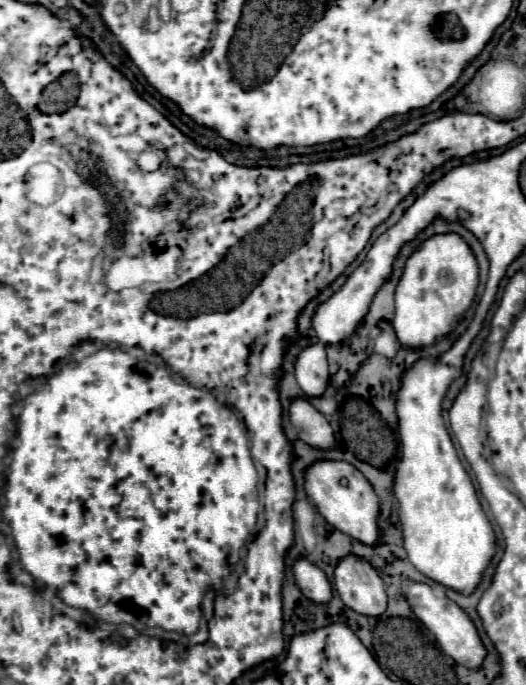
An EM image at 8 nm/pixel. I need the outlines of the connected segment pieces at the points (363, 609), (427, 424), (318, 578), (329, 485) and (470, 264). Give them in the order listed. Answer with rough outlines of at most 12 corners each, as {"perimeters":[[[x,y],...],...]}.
{"perimeters":[[[356,555],[336,563],[334,587],[362,615],[386,611],[376,569]],[[480,315],[396,391],[398,501],[418,571],[464,595],[496,537],[444,427]],[[306,557],[292,573],[298,587],[324,603],[332,587],[324,571]],[[314,461],[308,501],[338,531],[378,541],[378,495],[354,465]],[[458,233],[406,259],[394,331],[418,349],[450,331],[478,287]]]}

